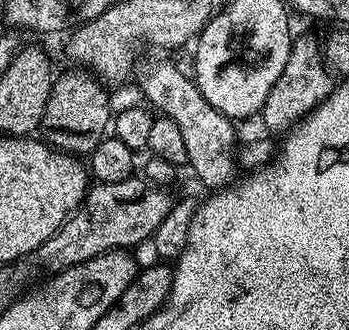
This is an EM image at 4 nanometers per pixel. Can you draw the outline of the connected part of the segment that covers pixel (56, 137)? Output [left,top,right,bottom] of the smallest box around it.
[40,74,112,157]

